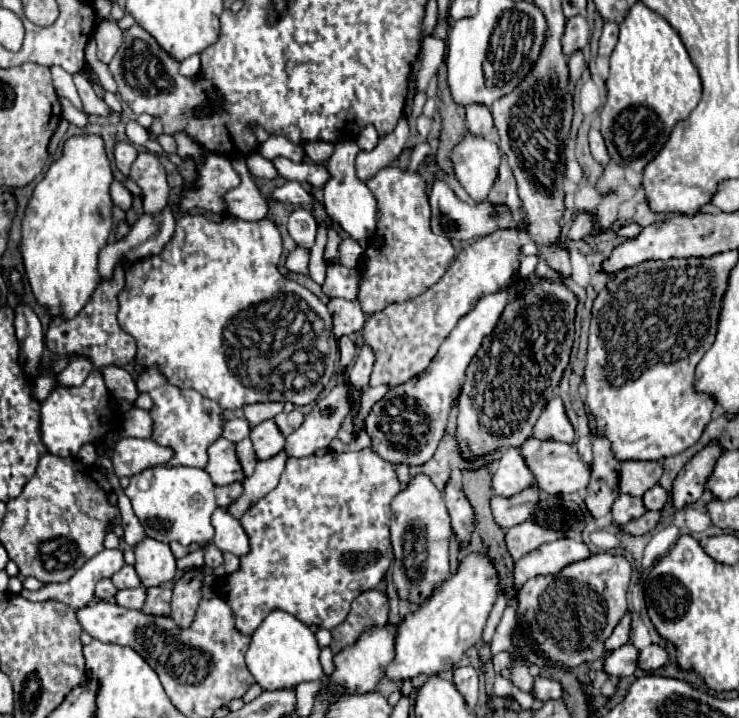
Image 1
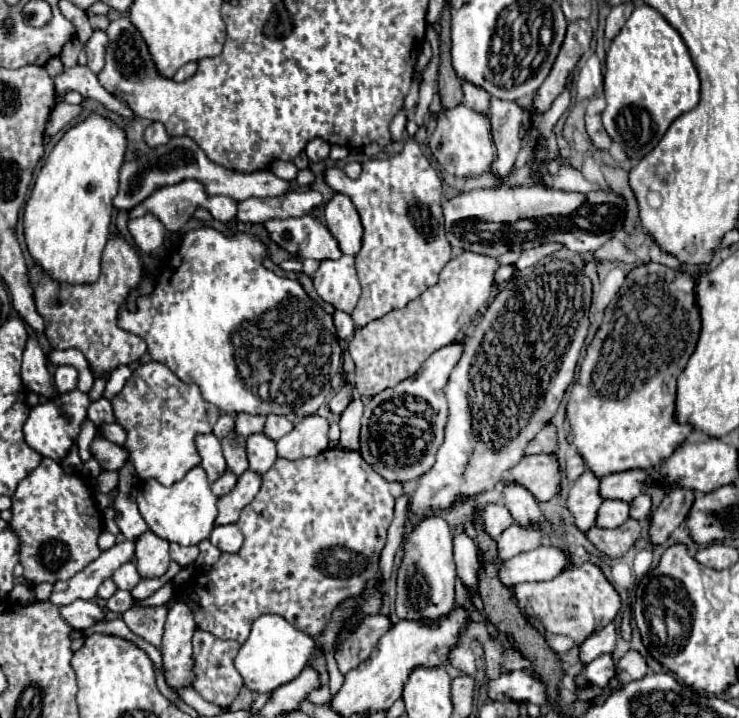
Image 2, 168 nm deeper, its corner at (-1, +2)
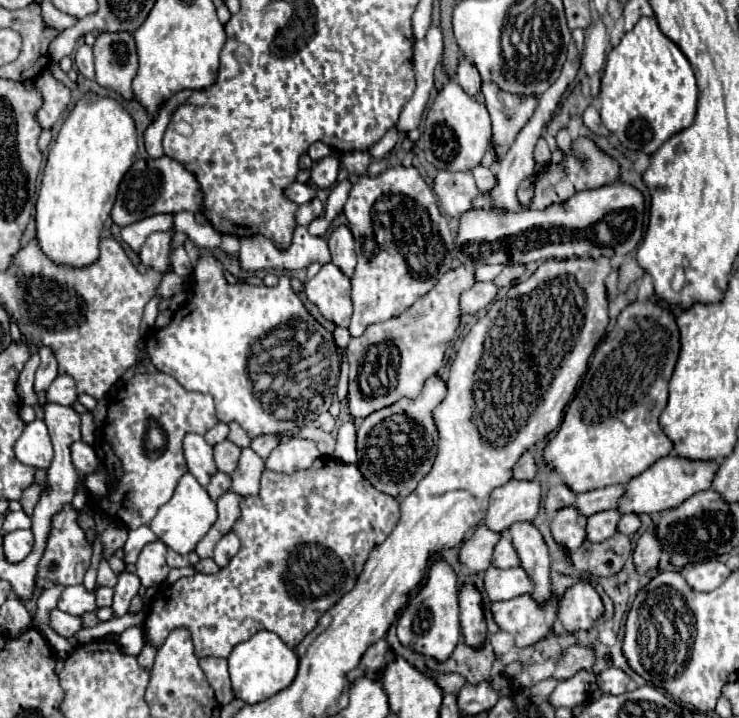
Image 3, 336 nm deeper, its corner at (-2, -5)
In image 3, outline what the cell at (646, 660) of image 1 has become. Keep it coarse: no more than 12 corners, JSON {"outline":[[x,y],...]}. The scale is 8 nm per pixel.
{"outline":[[614,667],[596,675],[596,685],[606,695],[622,695],[628,675]]}

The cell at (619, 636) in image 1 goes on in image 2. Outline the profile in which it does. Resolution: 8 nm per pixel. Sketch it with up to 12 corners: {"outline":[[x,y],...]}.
{"outline":[[611,622],[591,634],[581,646],[581,662],[589,664],[617,644],[617,628]]}

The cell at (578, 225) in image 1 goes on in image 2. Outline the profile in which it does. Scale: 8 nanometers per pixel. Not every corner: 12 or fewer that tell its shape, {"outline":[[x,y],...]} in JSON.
{"outline":[[547,242],[521,254],[519,270],[537,264],[541,258],[561,250],[559,242]]}

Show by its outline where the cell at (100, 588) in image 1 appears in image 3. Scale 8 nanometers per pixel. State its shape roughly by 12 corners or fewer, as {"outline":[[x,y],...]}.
{"outline":[[110,587],[96,589],[96,605],[110,607],[114,591]]}

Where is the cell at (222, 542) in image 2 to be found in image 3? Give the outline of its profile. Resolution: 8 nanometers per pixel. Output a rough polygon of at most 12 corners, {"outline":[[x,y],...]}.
{"outline":[[230,531],[214,547],[218,567],[238,553],[240,539]]}

